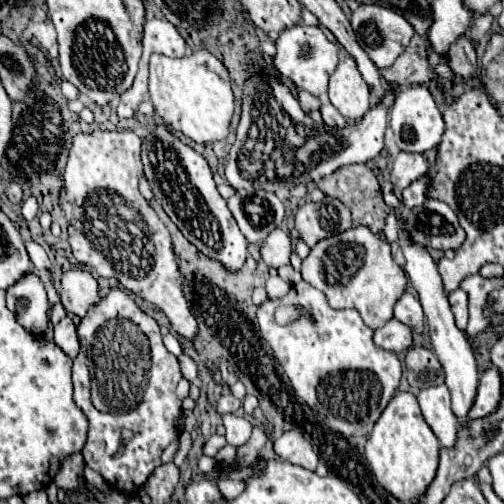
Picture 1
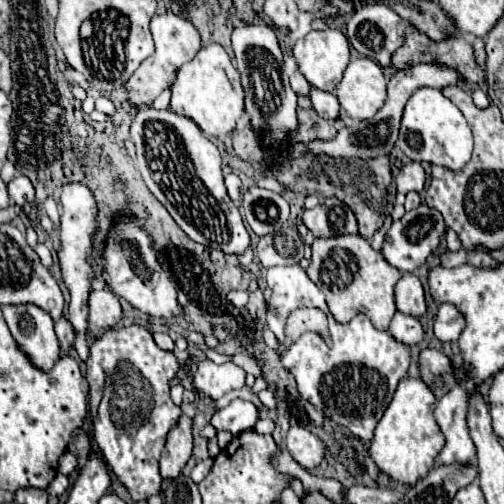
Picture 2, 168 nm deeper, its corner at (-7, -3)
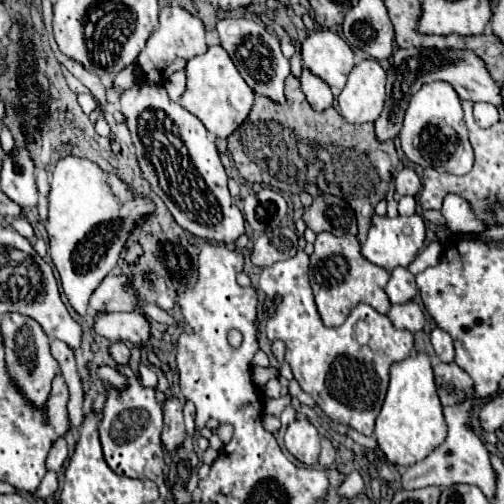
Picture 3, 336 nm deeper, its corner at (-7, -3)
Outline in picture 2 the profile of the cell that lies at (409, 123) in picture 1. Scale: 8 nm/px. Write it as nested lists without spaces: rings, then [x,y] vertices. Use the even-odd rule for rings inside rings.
[[[419,88],[405,106],[397,146],[411,160],[447,166],[451,170],[461,170],[463,162],[467,162],[471,158],[473,138],[471,138],[471,128],[467,126],[463,114],[449,98],[443,96],[441,90]]]

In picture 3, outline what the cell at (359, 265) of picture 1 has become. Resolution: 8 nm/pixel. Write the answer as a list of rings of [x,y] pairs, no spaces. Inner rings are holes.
[[[329,232],[317,234],[315,240],[315,252],[311,254],[311,266],[309,266],[309,282],[315,294],[315,304],[319,310],[319,316],[325,326],[337,328],[341,326],[349,312],[353,310],[355,304],[365,302],[373,306],[377,312],[387,314],[389,310],[389,298],[385,294],[385,284],[387,284],[389,272],[367,262],[359,254],[359,242],[355,236],[345,234],[345,236],[333,236]]]

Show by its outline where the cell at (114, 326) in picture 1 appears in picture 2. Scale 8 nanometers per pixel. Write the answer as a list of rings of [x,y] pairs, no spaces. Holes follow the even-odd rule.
[[[131,324],[123,328],[109,328],[101,336],[93,340],[89,346],[87,358],[87,372],[85,378],[89,382],[89,404],[91,404],[91,418],[93,418],[93,440],[99,446],[101,454],[105,456],[109,468],[113,470],[117,482],[125,486],[131,498],[147,500],[161,490],[161,476],[159,476],[159,458],[167,442],[167,434],[177,426],[181,418],[181,408],[175,406],[169,398],[169,384],[179,372],[179,360],[173,352],[161,350],[153,334],[147,326]]]

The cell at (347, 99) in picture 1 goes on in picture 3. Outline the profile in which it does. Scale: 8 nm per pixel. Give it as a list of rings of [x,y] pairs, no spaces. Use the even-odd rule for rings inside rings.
[[[373,58],[361,60],[339,94],[341,116],[349,124],[375,122],[385,104],[385,70]]]

